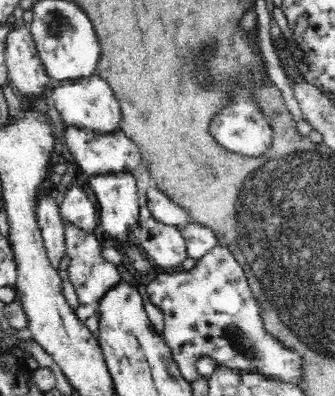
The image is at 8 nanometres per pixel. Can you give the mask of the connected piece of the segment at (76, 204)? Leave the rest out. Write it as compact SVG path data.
M74 185L72 189L67 189L64 200L59 206L64 221L74 222L76 227L82 229L90 237L96 237L99 234L96 231L98 209L96 209L96 203L90 201L84 187Z

